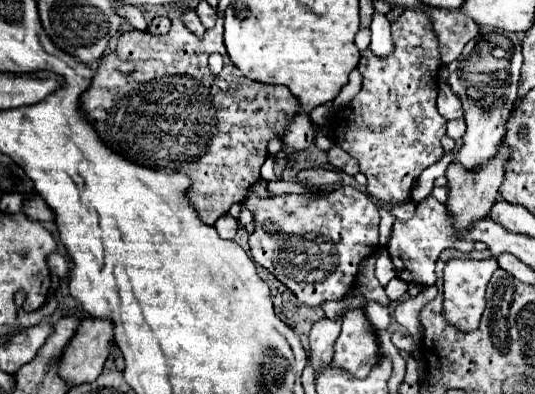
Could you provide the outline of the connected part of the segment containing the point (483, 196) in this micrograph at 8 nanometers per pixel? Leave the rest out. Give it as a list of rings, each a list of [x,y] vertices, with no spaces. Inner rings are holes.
[[[503,143],[497,151],[497,155],[485,165],[485,167],[479,167],[475,173],[469,173],[465,171],[459,163],[451,163],[449,169],[447,169],[447,185],[449,185],[449,197],[447,197],[447,211],[449,211],[449,217],[451,217],[451,223],[453,223],[453,229],[459,233],[459,235],[465,235],[471,231],[471,227],[481,221],[481,217],[489,217],[489,211],[495,203],[495,197],[497,197],[497,191],[499,191],[499,185],[503,183],[503,163],[505,159],[509,157],[509,149],[507,145]]]

